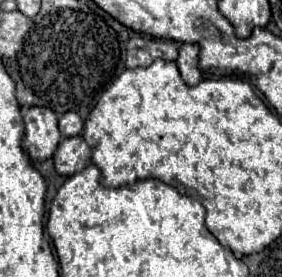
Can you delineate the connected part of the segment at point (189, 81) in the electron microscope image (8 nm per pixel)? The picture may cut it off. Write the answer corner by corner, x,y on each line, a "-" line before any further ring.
180,45
176,65
180,69
180,75
186,85
198,85
202,81
200,69
198,69
198,45

